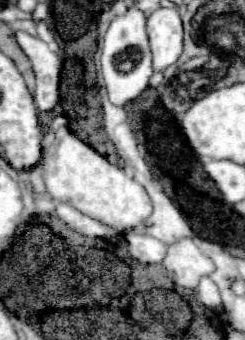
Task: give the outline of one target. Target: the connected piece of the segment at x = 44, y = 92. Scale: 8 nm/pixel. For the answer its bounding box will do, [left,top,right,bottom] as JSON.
[16,31,62,111]

